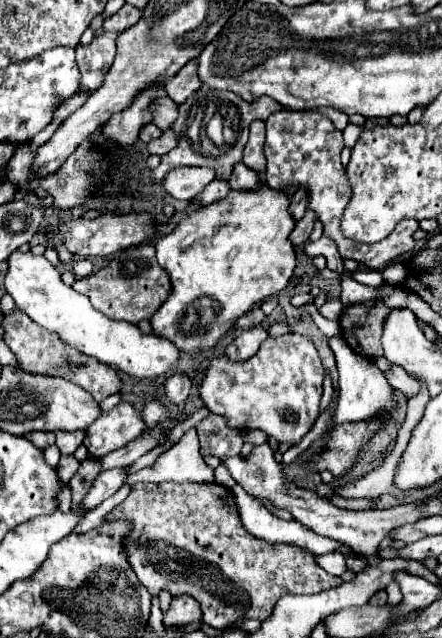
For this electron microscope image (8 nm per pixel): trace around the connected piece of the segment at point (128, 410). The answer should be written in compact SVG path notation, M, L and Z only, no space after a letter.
M122 401L112 411L102 413L86 431L84 445L90 455L102 457L120 447L126 447L130 441L138 439L146 429L142 413L130 403Z

